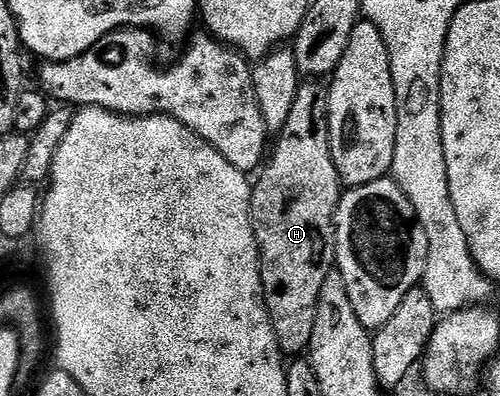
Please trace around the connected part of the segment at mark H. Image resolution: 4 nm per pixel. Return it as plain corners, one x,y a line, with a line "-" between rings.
321,81
302,82
299,93
295,97
295,105
287,117
287,125
276,132
275,139
277,144
272,144
271,154
267,162
260,168
259,174
253,183
253,196
251,197
251,213
253,219
253,232
257,238
257,248
261,254
261,284
265,294
265,308
269,311
269,320
273,326
273,332
277,338
277,344
282,352
289,357
297,357
302,353
308,352
309,342
311,341
311,329
315,329
315,309
319,309
319,289
323,289
323,281
327,281
329,272
335,267
335,244
337,233
333,226
333,218
337,216
337,206
343,194
343,184
339,173
335,169
335,161
331,161
331,141
329,140
329,89

